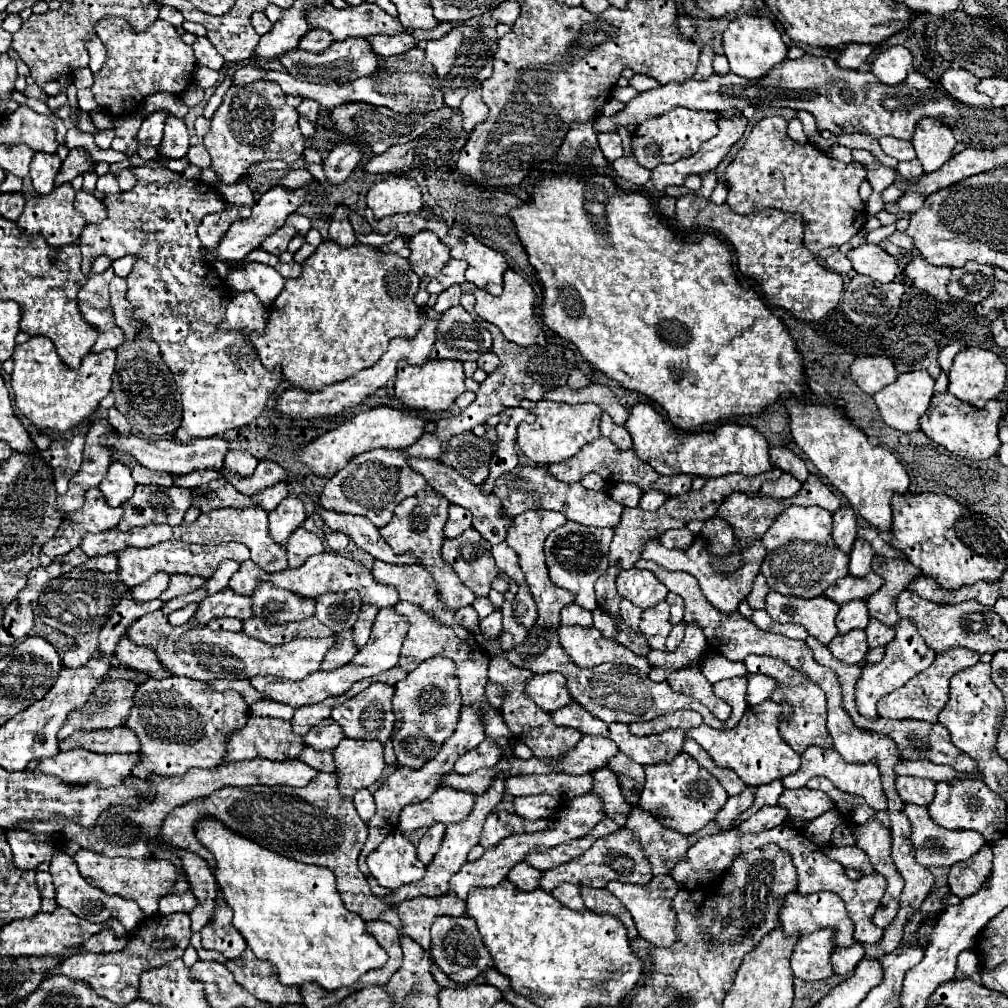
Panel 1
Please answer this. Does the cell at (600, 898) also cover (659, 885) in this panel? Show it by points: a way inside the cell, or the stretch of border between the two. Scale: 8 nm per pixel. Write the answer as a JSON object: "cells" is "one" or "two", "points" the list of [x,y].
{"cells":"two","points":[[606,887],[606,890],[616,896],[632,915],[639,935]]}

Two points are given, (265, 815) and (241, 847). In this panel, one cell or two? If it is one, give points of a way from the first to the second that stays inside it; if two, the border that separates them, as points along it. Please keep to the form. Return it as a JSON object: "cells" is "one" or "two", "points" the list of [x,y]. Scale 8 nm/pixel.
{"cells":"two","points":[[214,818],[223,822],[234,832],[257,842],[260,846],[285,856]]}

